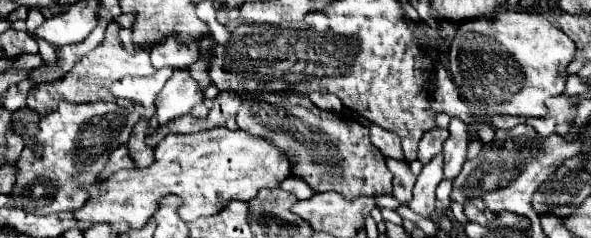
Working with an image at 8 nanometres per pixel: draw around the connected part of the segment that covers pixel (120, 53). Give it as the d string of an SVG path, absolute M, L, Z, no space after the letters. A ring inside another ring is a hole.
M110 23L106 29L106 37L104 41L86 57L80 59L80 63L74 67L74 79L78 83L74 83L74 89L68 93L68 97L64 97L70 103L90 103L90 101L106 101L106 91L108 87L122 79L124 75L150 75L154 73L154 67L150 63L148 51L146 49L136 49L136 53L128 53L124 49L124 45L120 43L120 25L118 23Z

